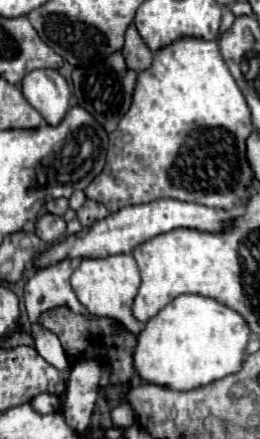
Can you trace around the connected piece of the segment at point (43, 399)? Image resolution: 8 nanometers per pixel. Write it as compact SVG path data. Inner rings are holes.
M42 393L38 397L34 397L34 401L30 401L32 409L36 413L42 413L42 415L48 415L48 413L54 413L58 411L58 397L56 395L48 395L48 393Z

